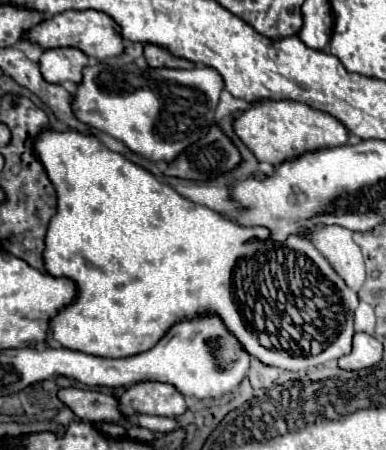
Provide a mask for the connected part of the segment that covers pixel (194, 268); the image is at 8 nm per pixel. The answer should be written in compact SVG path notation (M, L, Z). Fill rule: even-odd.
M46 131L46 133L42 133L42 137L38 137L38 145L34 149L38 149L38 159L42 161L46 173L48 173L48 177L54 183L54 189L58 193L58 211L52 217L50 227L48 227L48 235L46 235L46 249L44 249L46 271L54 277L74 279L76 285L78 285L76 301L72 305L64 307L50 321L50 331L52 331L54 339L62 343L62 347L82 351L82 353L90 353L90 355L98 355L98 357L130 357L130 355L138 355L138 353L144 353L144 351L152 349L168 333L168 329L172 325L176 325L184 319L194 319L194 317L202 317L202 315L218 315L220 321L224 323L224 327L240 341L242 349L246 353L250 353L252 357L256 357L258 361L262 361L264 365L288 369L288 371L300 371L300 369L316 367L320 363L326 363L326 361L332 361L332 359L338 359L338 357L350 353L352 335L354 335L352 317L354 317L354 309L358 307L358 295L336 275L336 271L330 267L326 257L322 257L322 253L318 253L318 249L314 249L314 245L310 245L310 241L306 241L304 237L290 235L284 243L278 245L270 239L270 231L266 227L242 227L242 225L234 223L232 219L182 197L170 185L160 183L144 167L128 161L120 153L110 151L94 135L76 133L76 131L70 131L70 133ZM270 321L276 321L276 323L282 321L284 325L292 325L292 331L288 335L280 335L276 331L270 333ZM260 341L272 341L274 345L264 347Z

